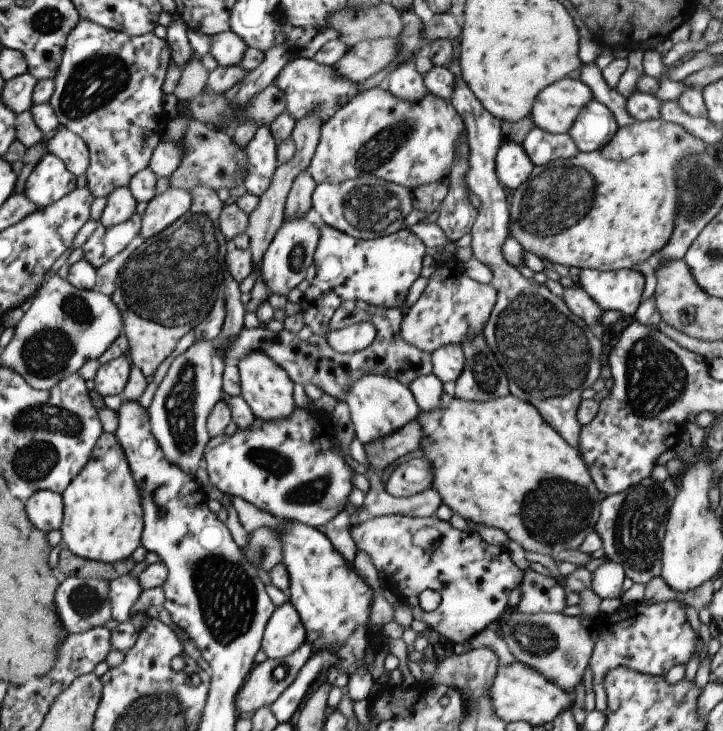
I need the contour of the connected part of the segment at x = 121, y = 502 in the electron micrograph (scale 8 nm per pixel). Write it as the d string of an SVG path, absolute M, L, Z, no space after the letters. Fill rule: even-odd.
M102 431L87 462L60 495L63 503L61 542L75 556L113 564L130 557L140 545L144 522L138 486L114 434Z

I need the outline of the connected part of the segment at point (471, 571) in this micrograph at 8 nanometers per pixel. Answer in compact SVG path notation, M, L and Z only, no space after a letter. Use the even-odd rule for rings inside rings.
M381 515L349 527L349 534L358 549L363 550L377 571L387 574L387 586L395 590L395 595L409 606L412 618L421 620L429 629L437 631L456 644L469 648L467 644L475 635L493 623L507 607L507 594L521 584L524 571L520 570L507 555L502 546L487 544L471 526L465 531L455 529L449 521L442 521L435 515L430 517L410 517L407 515ZM422 590L436 590L441 594L441 602L429 612L423 611L417 603Z

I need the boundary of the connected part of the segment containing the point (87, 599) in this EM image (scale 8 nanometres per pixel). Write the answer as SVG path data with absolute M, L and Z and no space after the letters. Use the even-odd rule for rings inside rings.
M63 577L55 590L55 610L61 626L68 633L84 633L93 627L100 627L111 618L108 597L109 581L98 578Z

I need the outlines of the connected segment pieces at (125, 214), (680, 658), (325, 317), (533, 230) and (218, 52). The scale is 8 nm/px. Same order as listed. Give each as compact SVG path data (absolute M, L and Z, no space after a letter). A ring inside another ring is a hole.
M119 187L106 196L106 205L101 211L98 224L105 228L124 223L135 213L136 200L131 196L128 187Z
M678 599L650 605L639 601L625 605L613 614L596 616L591 626L594 643L588 662L596 710L605 710L603 679L610 670L627 667L645 675L664 676L671 666L684 665L689 660L695 650L696 634L685 619L685 607Z
M316 221L320 229L312 262L315 275L300 302L303 322L313 335L321 336L331 315L345 301L362 300L374 307L401 308L407 289L419 277L428 250L408 227L374 239L355 240L340 230Z
M660 118L635 121L632 125L618 127L613 138L601 148L588 153L578 152L568 159L555 159L543 166L534 165L525 182L508 194L511 202L507 236L515 239L525 252L567 268L573 266L614 271L632 268L644 260L651 261L669 240L674 225L677 202L674 168L681 157L706 149L702 140L695 138L682 126Z
M223 31L210 35L209 54L218 62L218 66L234 67L241 62L246 44L233 31Z

